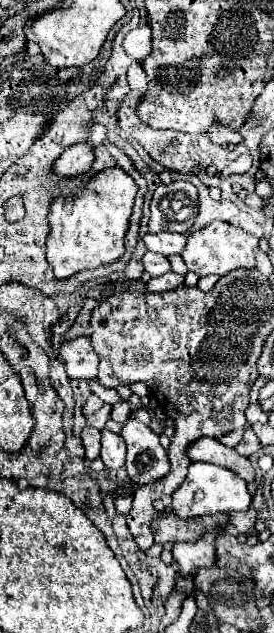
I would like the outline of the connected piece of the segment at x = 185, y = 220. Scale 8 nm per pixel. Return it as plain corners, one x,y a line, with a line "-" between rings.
191,182
157,186
151,200
149,232
187,232
197,216
197,188

